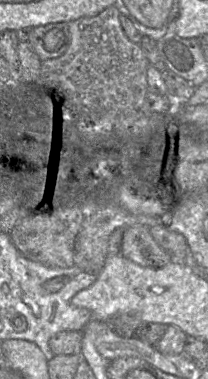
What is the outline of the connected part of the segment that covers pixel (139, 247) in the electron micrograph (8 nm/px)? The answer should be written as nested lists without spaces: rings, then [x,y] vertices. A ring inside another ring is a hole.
[[[131,226],[125,229],[120,254],[142,267],[162,268],[171,262],[171,255],[155,242],[149,229],[143,226]]]

